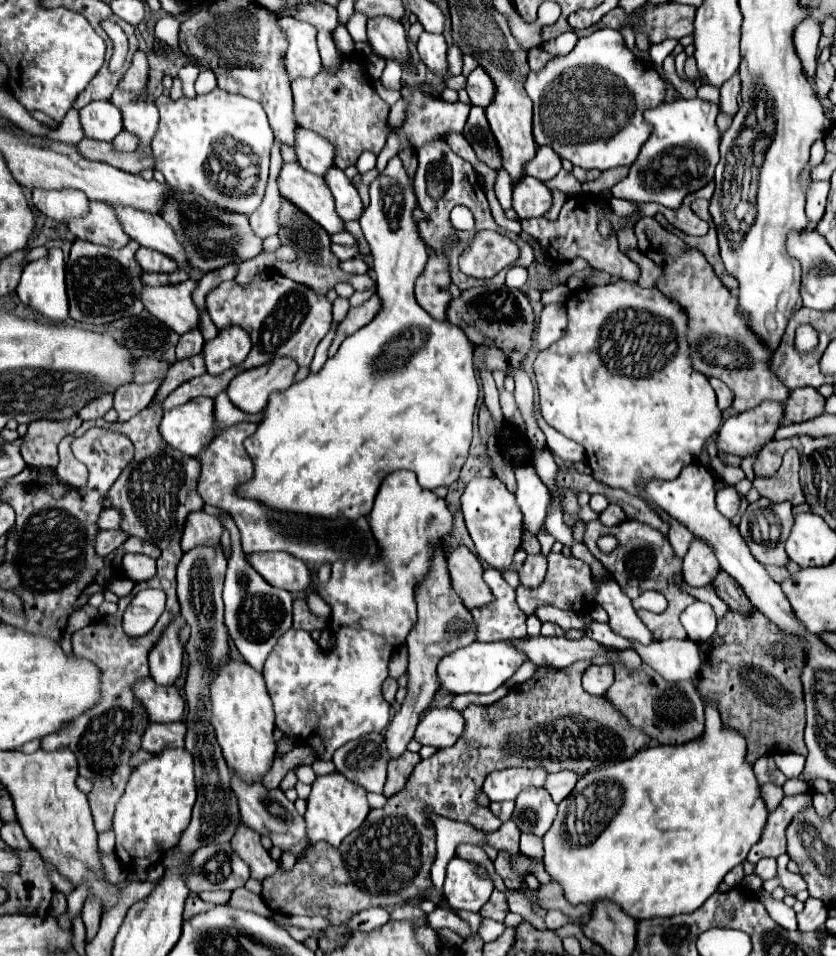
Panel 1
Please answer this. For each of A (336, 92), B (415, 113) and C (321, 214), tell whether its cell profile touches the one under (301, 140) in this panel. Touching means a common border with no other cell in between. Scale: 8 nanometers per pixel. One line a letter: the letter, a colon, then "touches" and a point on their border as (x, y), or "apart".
A: touches (322, 137)
B: apart
C: touches (308, 170)

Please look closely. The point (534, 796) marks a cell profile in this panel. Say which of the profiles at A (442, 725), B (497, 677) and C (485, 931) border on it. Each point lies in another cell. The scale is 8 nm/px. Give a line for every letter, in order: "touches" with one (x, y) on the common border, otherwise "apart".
A: apart
B: apart
C: apart

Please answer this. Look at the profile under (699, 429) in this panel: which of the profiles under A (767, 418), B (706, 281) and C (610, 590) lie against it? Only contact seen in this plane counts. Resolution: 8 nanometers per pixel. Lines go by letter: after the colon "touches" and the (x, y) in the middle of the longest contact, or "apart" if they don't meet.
A: touches (718, 429)
B: touches (686, 330)
C: apart

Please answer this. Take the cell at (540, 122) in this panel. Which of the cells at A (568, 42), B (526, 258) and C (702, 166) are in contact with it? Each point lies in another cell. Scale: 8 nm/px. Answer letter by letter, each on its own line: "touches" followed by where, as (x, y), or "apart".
A: touches (569, 51)
B: apart
C: touches (650, 132)

